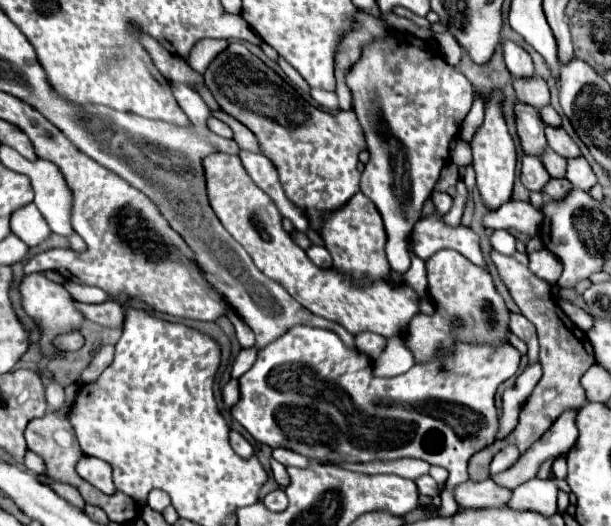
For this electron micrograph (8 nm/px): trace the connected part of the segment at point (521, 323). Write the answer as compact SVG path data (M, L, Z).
M510 314L510 330L528 344L528 360L538 362L538 338L536 328L532 328L532 322L528 322L522 314Z

